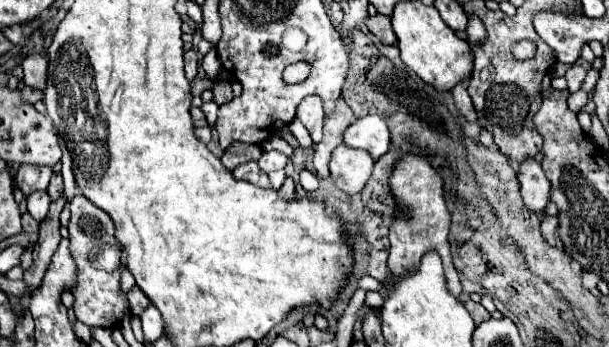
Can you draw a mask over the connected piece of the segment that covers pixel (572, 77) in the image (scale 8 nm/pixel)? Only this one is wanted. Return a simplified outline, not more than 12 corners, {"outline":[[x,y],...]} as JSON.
{"outline":[[573,64],[565,74],[567,90],[575,92],[583,84],[585,68]]}

